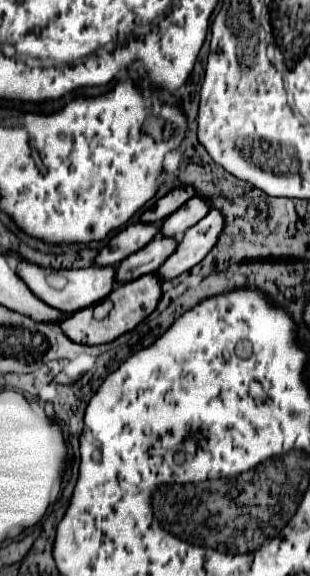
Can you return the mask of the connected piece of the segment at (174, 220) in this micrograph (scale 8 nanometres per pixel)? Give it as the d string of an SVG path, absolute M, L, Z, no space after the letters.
M191 197L185 205L181 205L175 213L171 213L167 219L163 219L159 233L163 237L175 237L181 239L183 233L193 227L197 221L201 221L209 213L209 205L205 201L197 201L197 197Z

